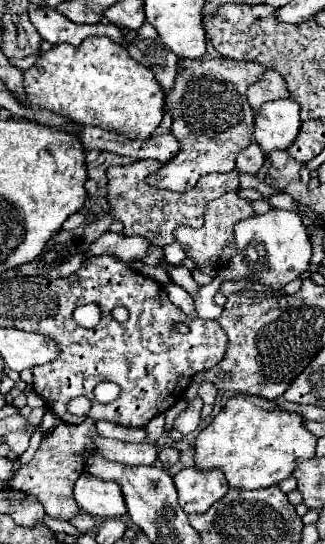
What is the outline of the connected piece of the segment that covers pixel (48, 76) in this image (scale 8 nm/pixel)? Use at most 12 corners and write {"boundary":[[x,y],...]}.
{"boundary":[[109,38],[23,72],[31,106],[149,138],[165,92]]}

